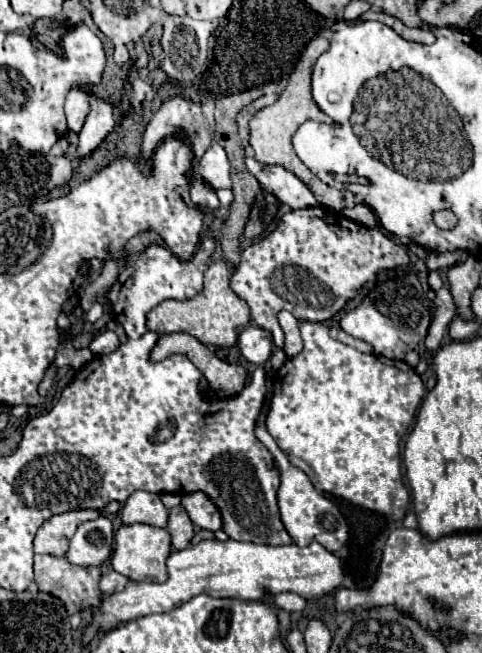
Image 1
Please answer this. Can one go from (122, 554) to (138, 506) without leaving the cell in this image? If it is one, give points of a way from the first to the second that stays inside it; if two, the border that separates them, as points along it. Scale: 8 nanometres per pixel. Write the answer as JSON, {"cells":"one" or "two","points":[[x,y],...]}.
{"cells":"two","points":[[121,524],[136,525],[137,523],[142,523],[145,525],[152,525],[153,527],[166,528]]}

